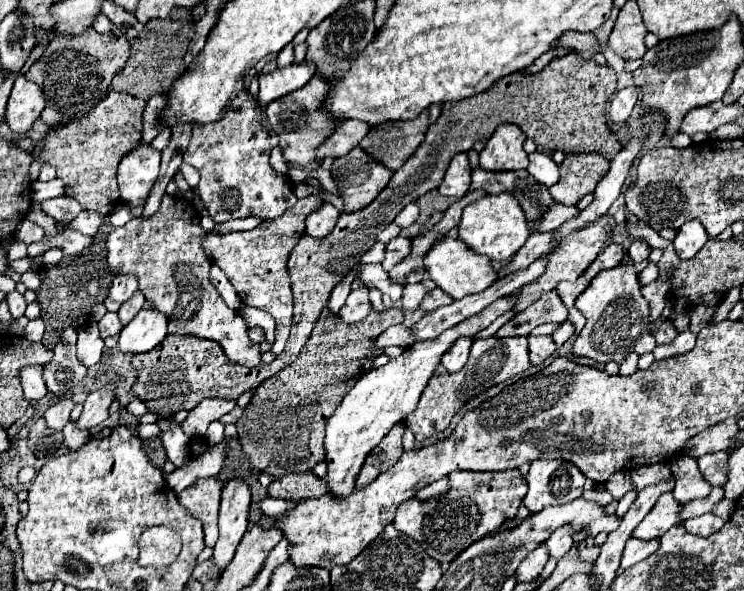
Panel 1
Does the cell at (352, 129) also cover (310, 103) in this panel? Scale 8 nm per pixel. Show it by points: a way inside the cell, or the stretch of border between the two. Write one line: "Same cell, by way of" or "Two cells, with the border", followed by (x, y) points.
Two cells, with the border (320, 162), (316, 159), (315, 156), (316, 149), (322, 143), (324, 143), (324, 141), (337, 129), (337, 126), (341, 125), (342, 121)

